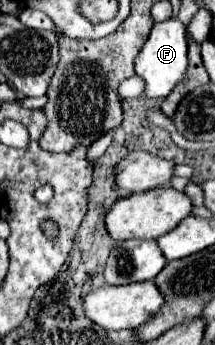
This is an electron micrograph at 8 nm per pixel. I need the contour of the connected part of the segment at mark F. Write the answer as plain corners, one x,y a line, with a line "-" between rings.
168,18
164,22
154,22
146,44
142,46
136,62
136,74
146,80
146,94
150,98
166,98
176,84
180,84
186,76
188,68
188,42
184,24
178,18

